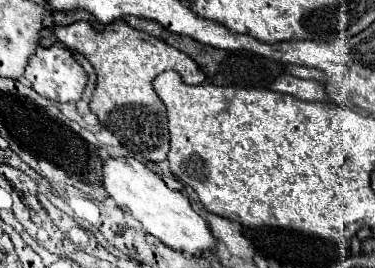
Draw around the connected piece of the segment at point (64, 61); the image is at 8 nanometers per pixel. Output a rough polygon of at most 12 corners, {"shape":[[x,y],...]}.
{"shape":[[39,47],[25,77],[57,103],[79,101],[83,67],[67,47]]}

